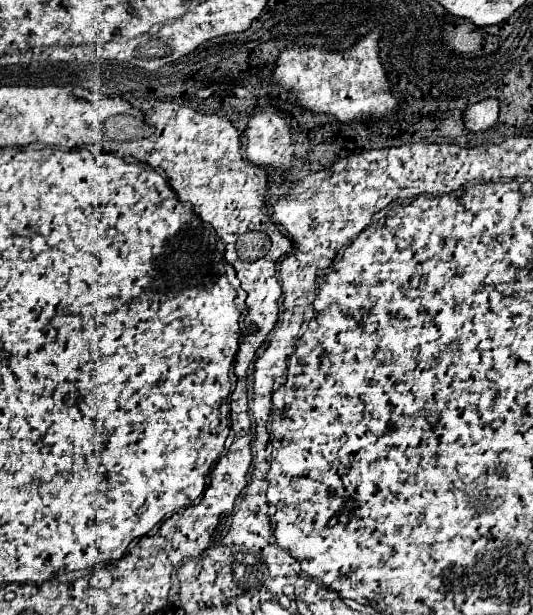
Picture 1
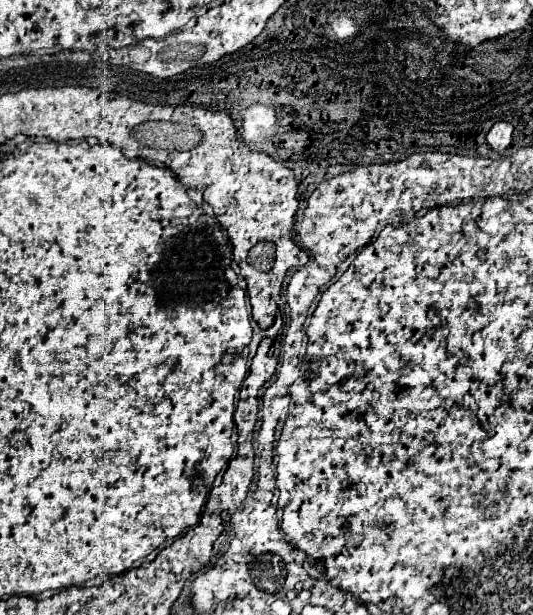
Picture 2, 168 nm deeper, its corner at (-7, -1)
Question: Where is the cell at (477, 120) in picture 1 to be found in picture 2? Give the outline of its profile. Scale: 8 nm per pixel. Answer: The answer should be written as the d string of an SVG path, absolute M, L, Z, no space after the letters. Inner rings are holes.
M508 122L494 124L492 130L488 132L486 140L488 140L488 144L490 144L490 148L494 152L504 154L510 148L510 144L512 144L512 124L508 124Z

